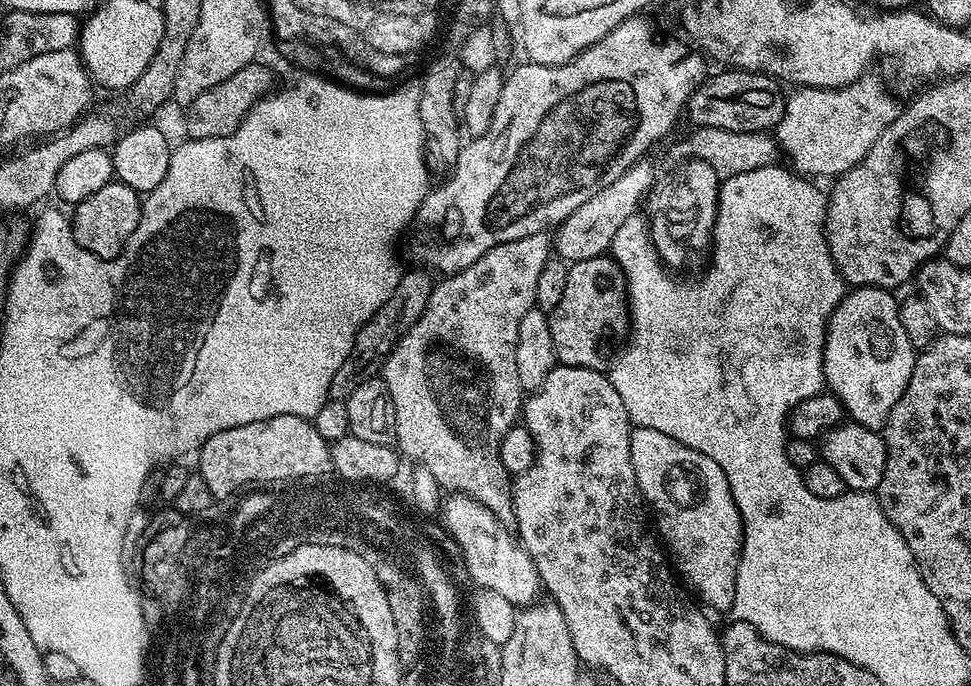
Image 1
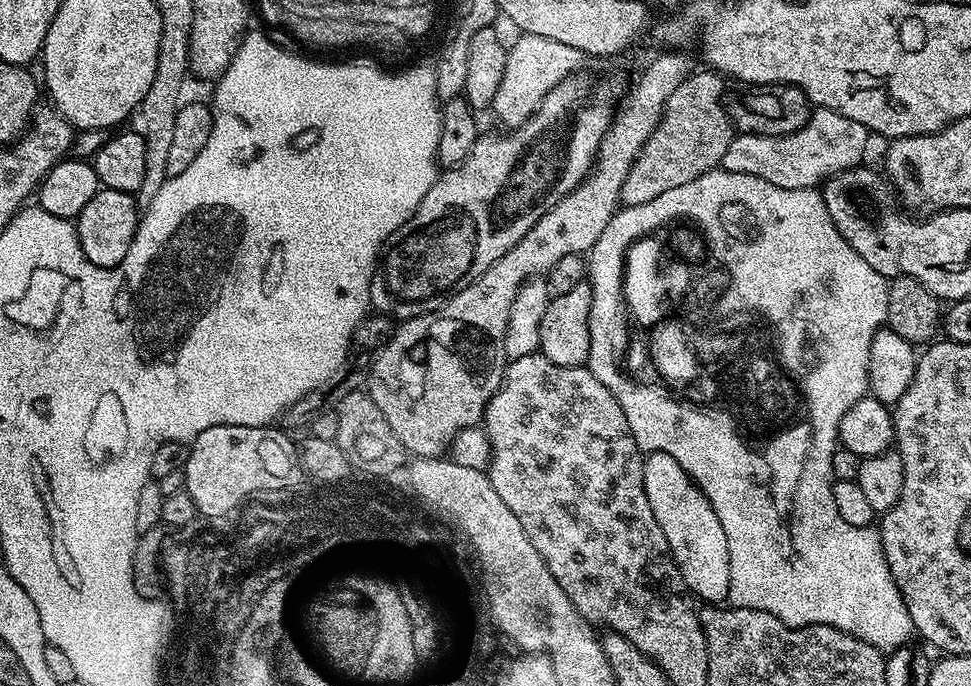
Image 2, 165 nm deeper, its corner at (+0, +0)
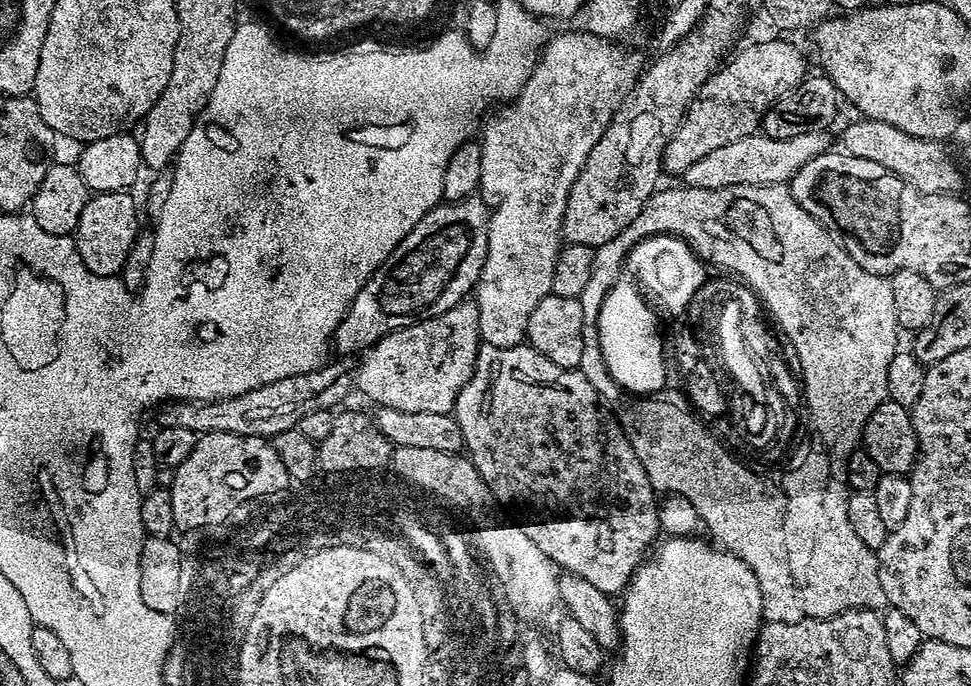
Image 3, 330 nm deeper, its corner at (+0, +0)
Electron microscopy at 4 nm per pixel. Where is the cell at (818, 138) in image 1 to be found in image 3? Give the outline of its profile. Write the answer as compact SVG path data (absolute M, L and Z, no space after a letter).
M809 130L794 138L775 140L763 134L740 137L713 150L694 162L682 174L682 180L690 188L725 188L739 184L779 184L791 181L792 176L806 162L829 151L828 136L824 132Z

